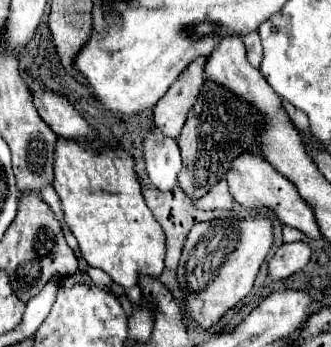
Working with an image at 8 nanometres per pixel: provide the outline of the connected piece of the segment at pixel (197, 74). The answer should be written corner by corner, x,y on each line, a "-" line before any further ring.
204,57
192,61
192,65
188,65
188,69
178,75
178,79
154,107
154,125
172,139
178,139
186,121
186,113
200,95
204,85
204,65

